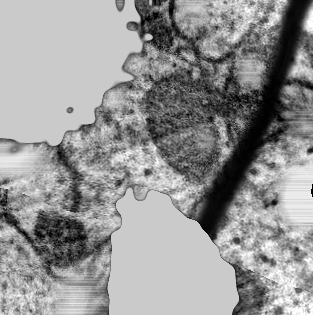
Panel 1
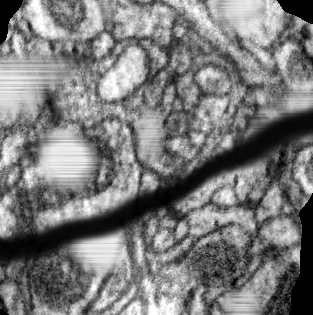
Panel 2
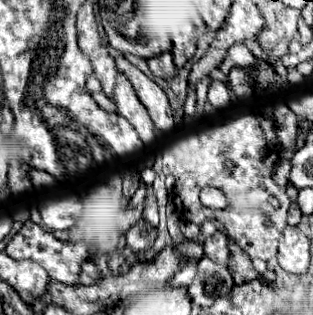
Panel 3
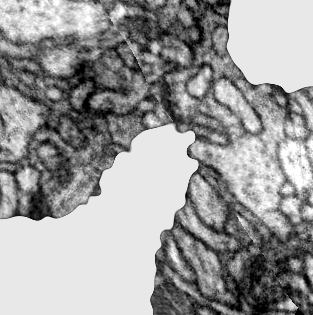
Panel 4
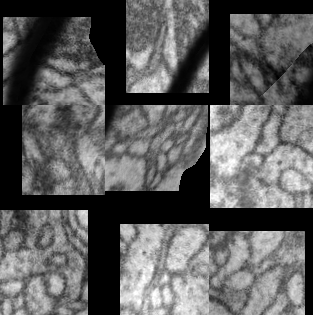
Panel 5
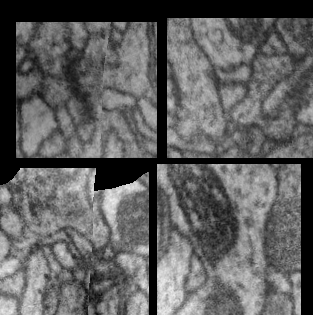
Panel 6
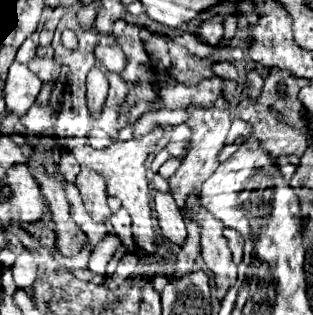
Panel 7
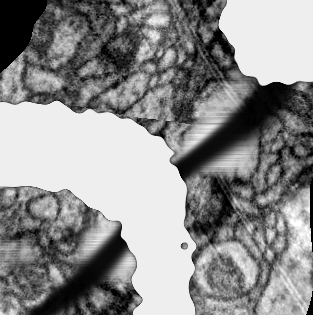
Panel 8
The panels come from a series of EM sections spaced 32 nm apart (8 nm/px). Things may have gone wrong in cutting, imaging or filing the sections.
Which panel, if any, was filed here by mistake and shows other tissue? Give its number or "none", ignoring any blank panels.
1

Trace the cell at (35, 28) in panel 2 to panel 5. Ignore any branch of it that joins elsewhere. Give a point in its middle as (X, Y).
(127, 177)

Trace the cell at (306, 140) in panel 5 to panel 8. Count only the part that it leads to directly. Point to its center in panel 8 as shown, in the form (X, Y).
(134, 86)

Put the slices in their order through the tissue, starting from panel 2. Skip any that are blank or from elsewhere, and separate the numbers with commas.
2, 3, 8, 4, 7, 6, 5

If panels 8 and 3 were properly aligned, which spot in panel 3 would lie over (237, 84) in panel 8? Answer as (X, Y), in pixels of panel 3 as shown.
(144, 79)

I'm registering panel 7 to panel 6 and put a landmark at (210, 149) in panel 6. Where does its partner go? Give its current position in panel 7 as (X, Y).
(213, 83)

